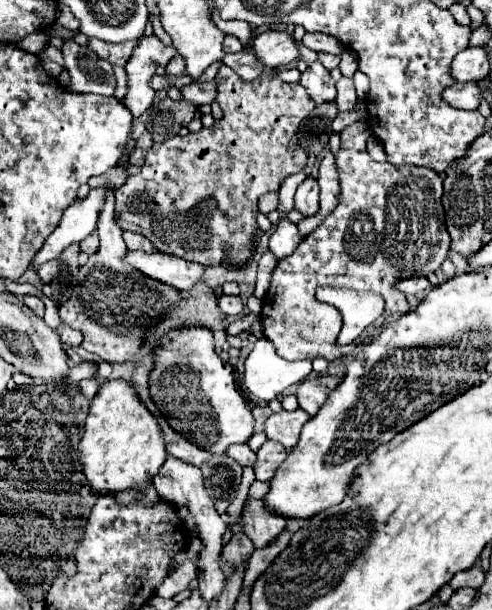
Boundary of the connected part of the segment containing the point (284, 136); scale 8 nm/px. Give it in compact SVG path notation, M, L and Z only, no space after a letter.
M221 66L219 72L217 72L217 78L215 78L215 84L217 84L217 103L221 105L223 111L223 117L219 122L215 122L211 128L201 128L199 132L191 132L187 136L173 136L173 138L167 138L165 142L161 144L153 144L151 150L145 154L145 164L141 168L141 172L137 176L129 176L125 180L125 184L121 188L115 190L115 222L117 226L121 226L121 230L131 230L131 232L137 232L137 234L143 234L145 238L149 238L161 252L165 254L171 254L171 256L179 256L179 258L185 258L185 260L195 260L199 264L205 264L205 266L217 266L221 264L223 260L229 262L229 264L245 264L249 258L251 258L251 252L253 252L253 232L257 230L257 224L255 224L255 212L257 212L257 200L259 196L267 194L267 192L277 192L281 182L299 172L303 166L305 166L305 160L307 160L307 154L297 146L295 142L295 132L297 132L297 126L301 124L301 120L305 120L309 116L309 112L315 108L315 104L311 102L311 98L307 96L305 88L299 84L299 82L283 82L279 80L277 76L259 76L251 82L243 80L233 68L229 66Z

